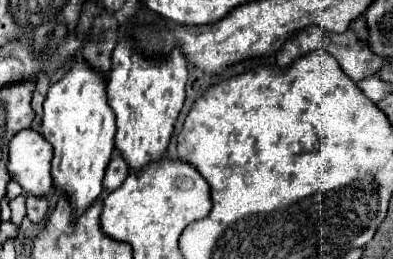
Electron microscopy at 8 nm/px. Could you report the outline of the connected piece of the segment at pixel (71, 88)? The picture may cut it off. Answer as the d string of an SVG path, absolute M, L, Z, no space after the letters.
M76 61L60 81L50 85L44 115L42 135L54 147L52 179L70 195L70 203L78 215L104 191L102 179L114 151L114 113L106 99L106 79L98 75L86 61Z

